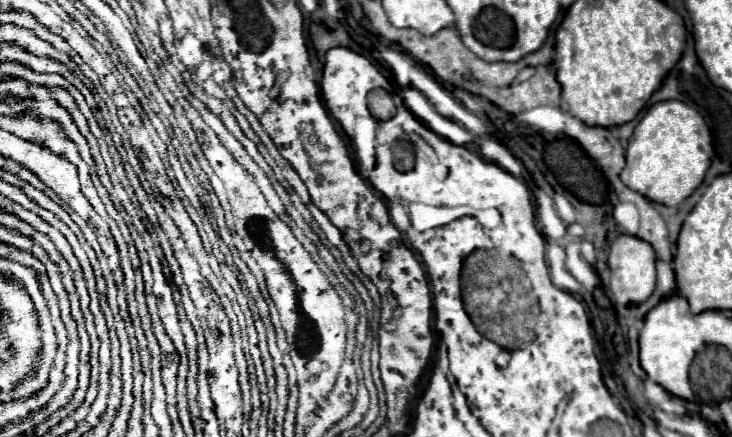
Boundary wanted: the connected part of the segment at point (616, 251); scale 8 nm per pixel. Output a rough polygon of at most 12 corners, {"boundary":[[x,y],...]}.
{"boundary":[[619,235],[609,253],[611,291],[641,305],[655,291],[655,251]]}

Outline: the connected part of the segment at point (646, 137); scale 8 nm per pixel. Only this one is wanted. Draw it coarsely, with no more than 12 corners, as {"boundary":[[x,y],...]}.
{"boundary":[[683,101],[647,109],[621,181],[677,207],[701,183],[713,145]]}

